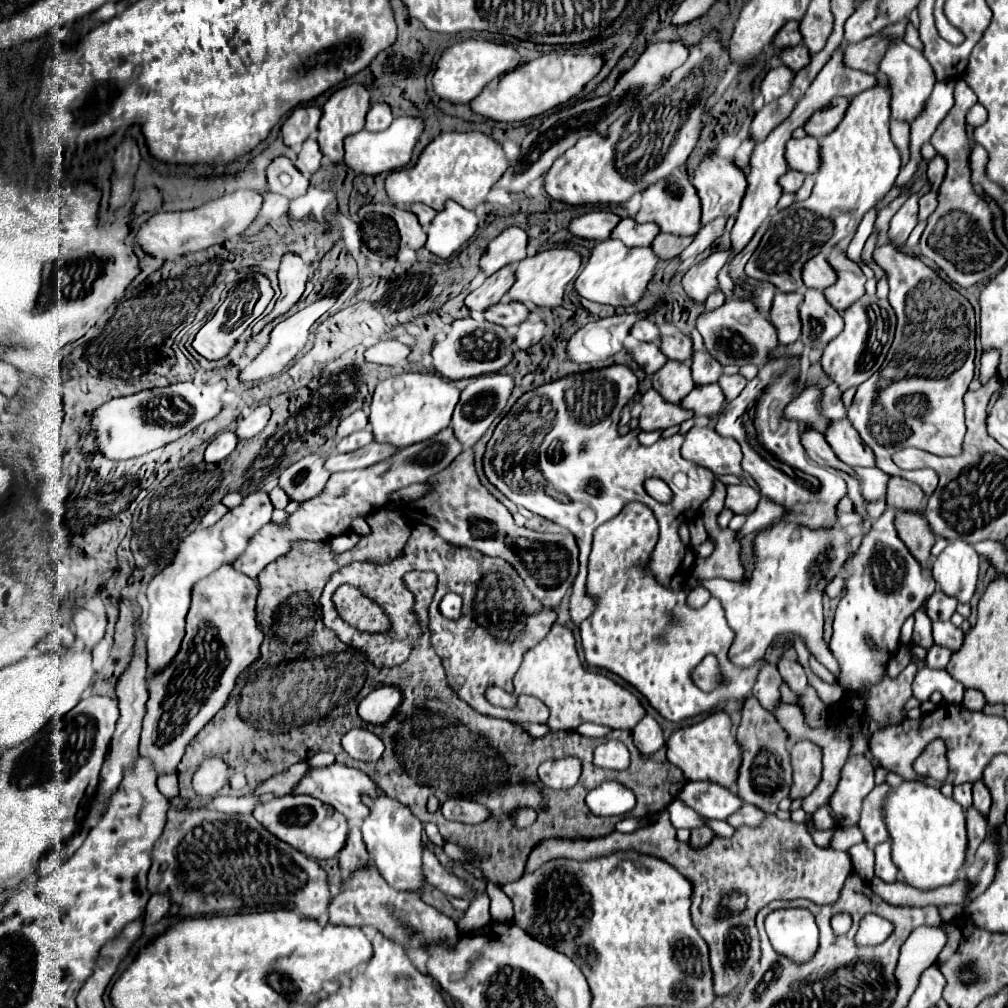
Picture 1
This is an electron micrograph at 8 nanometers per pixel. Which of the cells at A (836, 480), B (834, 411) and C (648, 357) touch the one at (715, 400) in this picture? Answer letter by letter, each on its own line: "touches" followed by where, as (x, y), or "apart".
A: touches (721, 410)
B: apart
C: apart

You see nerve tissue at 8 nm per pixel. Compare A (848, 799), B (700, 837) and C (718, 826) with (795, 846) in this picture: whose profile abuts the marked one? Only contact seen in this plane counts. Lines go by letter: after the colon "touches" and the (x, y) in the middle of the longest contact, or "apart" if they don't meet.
A: apart
B: touches (701, 847)
C: touches (727, 837)

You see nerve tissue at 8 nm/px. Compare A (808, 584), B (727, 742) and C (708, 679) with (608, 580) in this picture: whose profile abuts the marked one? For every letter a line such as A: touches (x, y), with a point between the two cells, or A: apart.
A: touches (733, 638)
B: touches (709, 713)
C: touches (720, 672)

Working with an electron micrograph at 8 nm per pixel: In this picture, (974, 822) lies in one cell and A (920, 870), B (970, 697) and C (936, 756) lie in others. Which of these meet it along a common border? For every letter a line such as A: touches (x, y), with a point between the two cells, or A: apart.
A: touches (967, 836)
B: apart
C: apart

